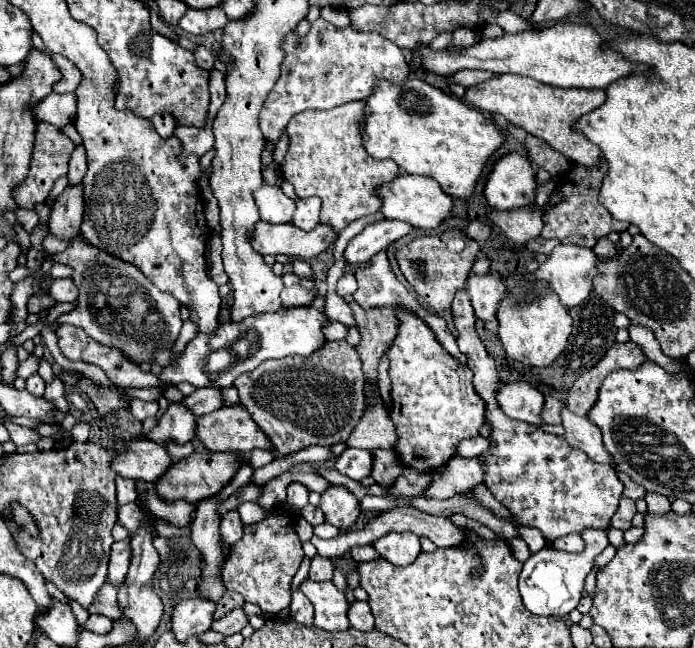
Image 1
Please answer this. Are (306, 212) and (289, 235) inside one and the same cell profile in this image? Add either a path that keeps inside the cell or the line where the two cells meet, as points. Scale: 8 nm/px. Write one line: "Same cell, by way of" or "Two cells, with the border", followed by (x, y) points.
Two cells, with the border (290, 223), (293, 226), (296, 226), (297, 228), (301, 228), (301, 230), (306, 231), (314, 230), (317, 227), (317, 224), (320, 223)

